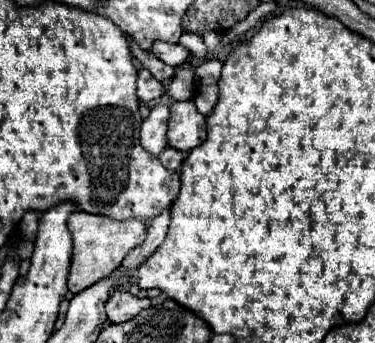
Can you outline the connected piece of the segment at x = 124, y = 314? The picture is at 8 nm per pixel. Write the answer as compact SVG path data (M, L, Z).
M116 290L106 304L106 314L112 324L122 324L132 320L132 316L138 316L148 306L150 306L148 298L136 298L126 290Z

